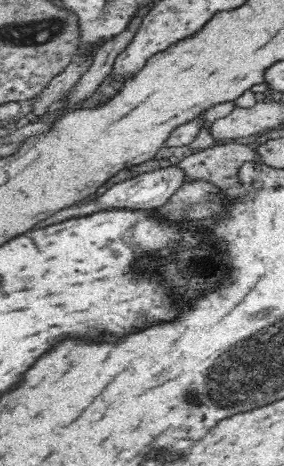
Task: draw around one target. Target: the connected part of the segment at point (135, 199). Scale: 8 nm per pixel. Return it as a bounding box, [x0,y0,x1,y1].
[39,165,185,226]

